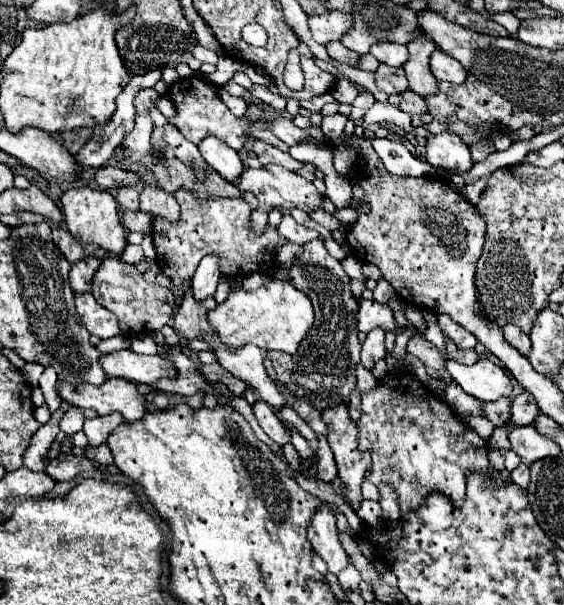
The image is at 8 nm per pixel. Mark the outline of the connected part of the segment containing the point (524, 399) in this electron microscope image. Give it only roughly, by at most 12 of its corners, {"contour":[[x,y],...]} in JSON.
{"contour":[[529,393],[511,403],[511,427],[531,425],[539,409]]}

